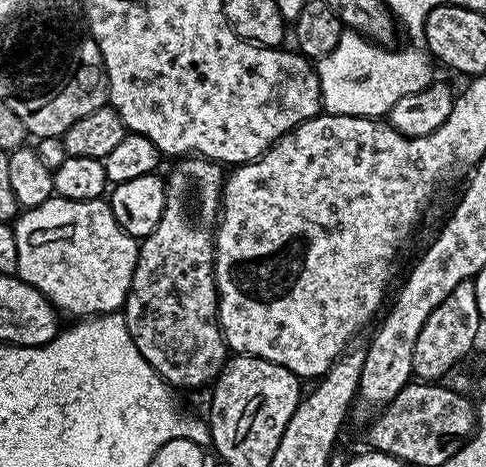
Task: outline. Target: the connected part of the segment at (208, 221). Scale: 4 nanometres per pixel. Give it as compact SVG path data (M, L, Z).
M187 155L173 162L174 166L170 169L170 174L165 174L166 182L166 198L164 199L164 215L160 215L160 223L156 223L156 227L147 237L141 238L138 246L138 262L136 263L136 271L132 275L132 283L130 290L126 296L124 306L124 316L126 318L126 326L128 327L128 335L132 335L132 343L136 343L136 351L140 351L140 355L144 355L144 359L158 373L158 376L171 387L179 385L182 389L198 389L201 385L209 386L218 380L218 375L222 368L225 367L228 360L228 346L224 338L222 338L222 328L218 326L218 288L214 282L214 231L216 228L216 218L220 213L222 204L222 186L224 184L224 169L217 161L210 161L206 157L197 155Z

